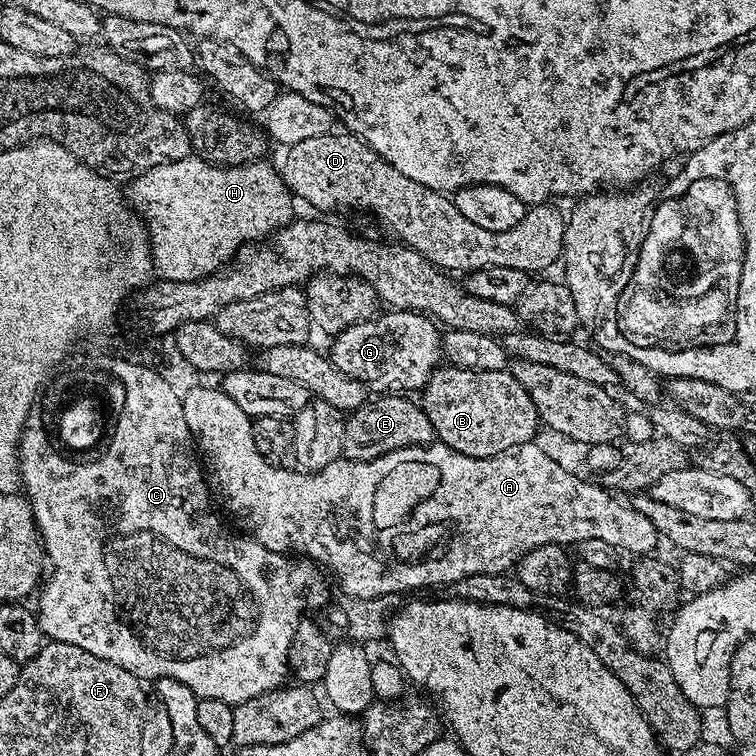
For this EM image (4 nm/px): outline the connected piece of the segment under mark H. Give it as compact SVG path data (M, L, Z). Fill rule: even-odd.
M192 158L163 165L158 175L173 192L173 196L165 200L162 193L156 192L155 171L136 177L136 196L148 203L139 205L138 212L147 227L148 241L152 243L152 267L161 281L182 283L206 279L225 267L241 247L263 241L292 222L296 214L294 198L279 171L266 163L261 160L243 166L225 167L211 164L203 158Z

